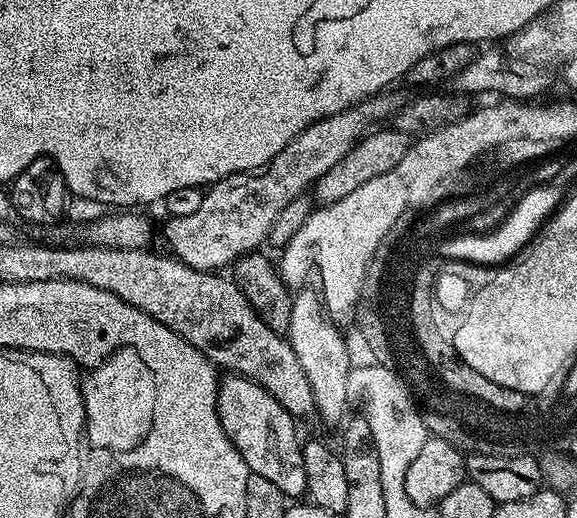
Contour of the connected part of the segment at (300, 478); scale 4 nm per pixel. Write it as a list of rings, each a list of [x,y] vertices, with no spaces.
[[[232,374],[218,383],[217,407],[223,430],[239,450],[243,462],[247,462],[250,473],[268,478],[287,498],[304,497],[309,475],[303,470],[303,440],[297,437],[295,417],[283,410],[263,386]]]

